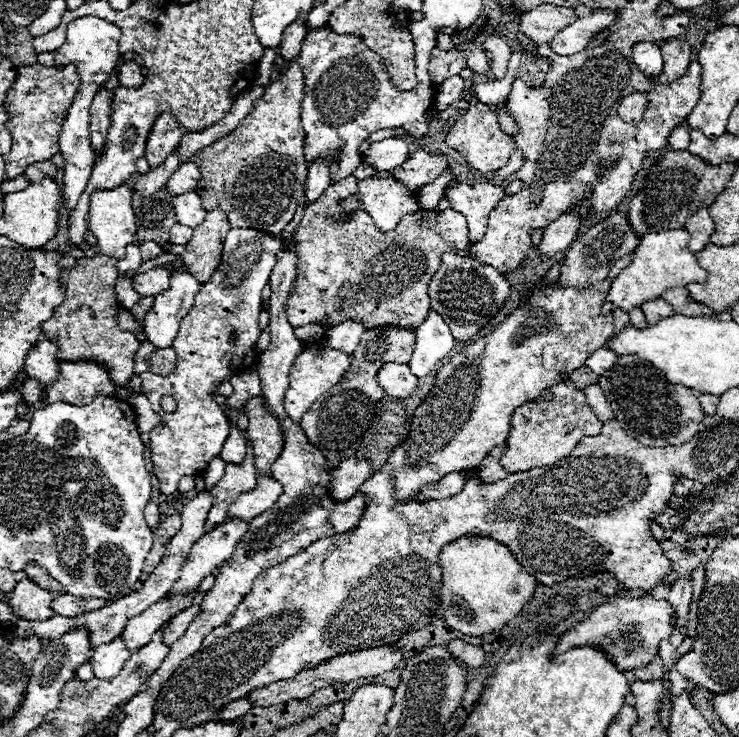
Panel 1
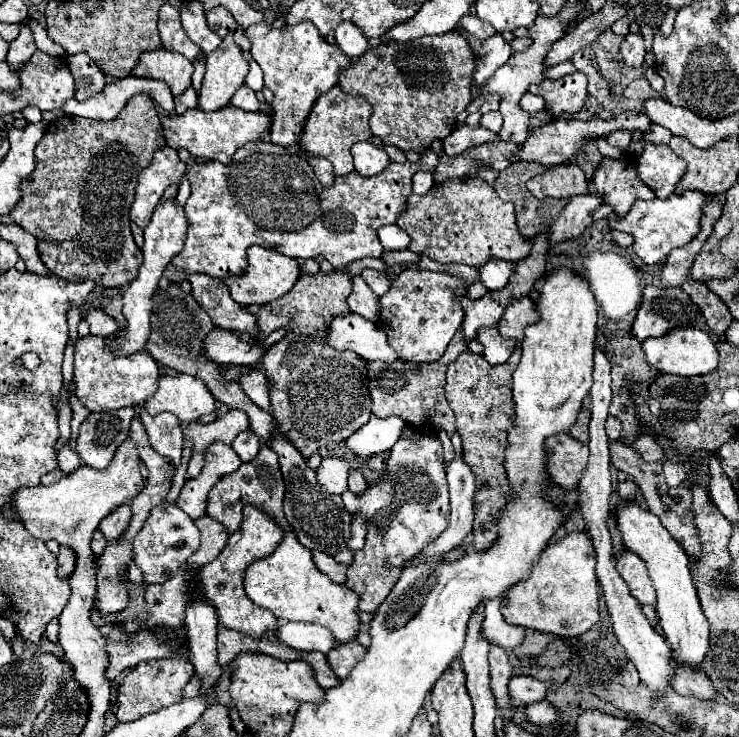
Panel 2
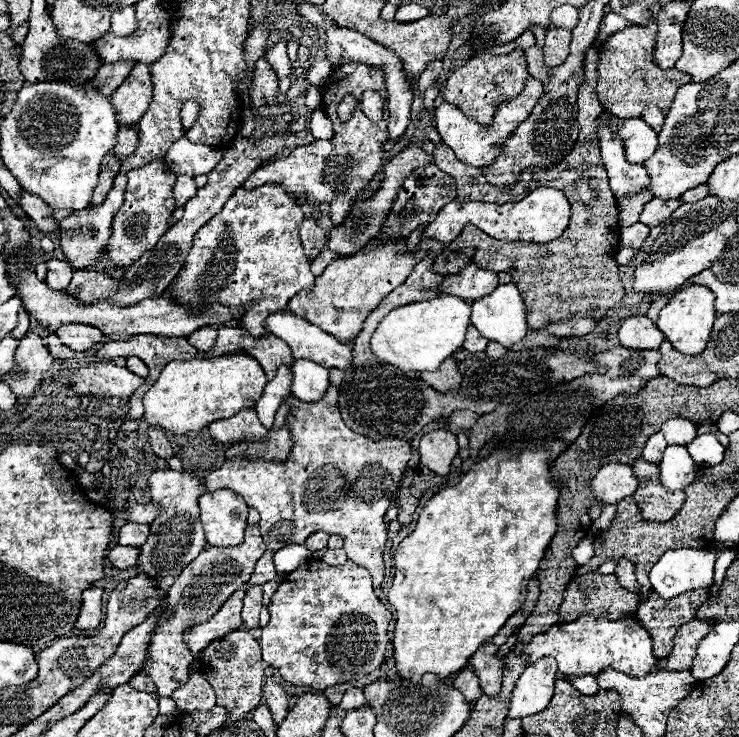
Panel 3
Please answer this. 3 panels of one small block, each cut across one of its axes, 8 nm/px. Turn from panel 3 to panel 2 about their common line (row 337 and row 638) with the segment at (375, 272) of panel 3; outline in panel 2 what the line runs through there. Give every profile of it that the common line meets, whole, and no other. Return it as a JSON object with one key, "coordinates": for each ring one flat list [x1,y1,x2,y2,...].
{"coordinates":[[294,532,284,534,280,546,268,558,256,560,248,566,244,588,256,606,270,610,276,618,320,624,332,630,338,644,356,640,360,632,358,594,342,584,334,584,326,574,322,574,312,560,312,552,298,542]]}

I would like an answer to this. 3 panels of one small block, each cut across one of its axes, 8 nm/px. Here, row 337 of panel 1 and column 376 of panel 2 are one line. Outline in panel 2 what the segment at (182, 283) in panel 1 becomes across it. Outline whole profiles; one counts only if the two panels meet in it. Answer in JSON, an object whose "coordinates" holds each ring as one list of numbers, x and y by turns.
{"coordinates":[[356,142,352,146,352,156,354,156,354,168,362,176,376,176,384,172,392,162,390,156,372,142]]}

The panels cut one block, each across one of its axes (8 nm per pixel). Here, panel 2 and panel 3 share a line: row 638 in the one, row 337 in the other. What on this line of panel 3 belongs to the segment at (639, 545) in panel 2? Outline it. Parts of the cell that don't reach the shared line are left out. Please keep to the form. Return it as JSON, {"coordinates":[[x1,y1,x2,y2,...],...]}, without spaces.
{"coordinates":[[684,284,670,302,660,310,658,328,664,332,666,340,682,354,700,354,706,348,706,342,712,332,712,324,716,320,714,310,714,294,710,288,700,284]]}

